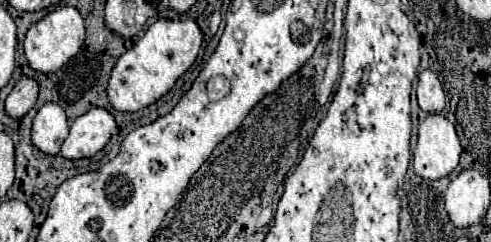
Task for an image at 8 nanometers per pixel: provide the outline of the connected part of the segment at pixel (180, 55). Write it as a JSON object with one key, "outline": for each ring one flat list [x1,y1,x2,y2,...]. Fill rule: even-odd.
{"outline":[[158,19,148,31,136,41,132,49,128,49,114,65,112,77,108,83,108,97,116,111,138,111,154,101,158,101,164,93,172,89,176,79,186,73,202,45,202,31,194,19]]}

